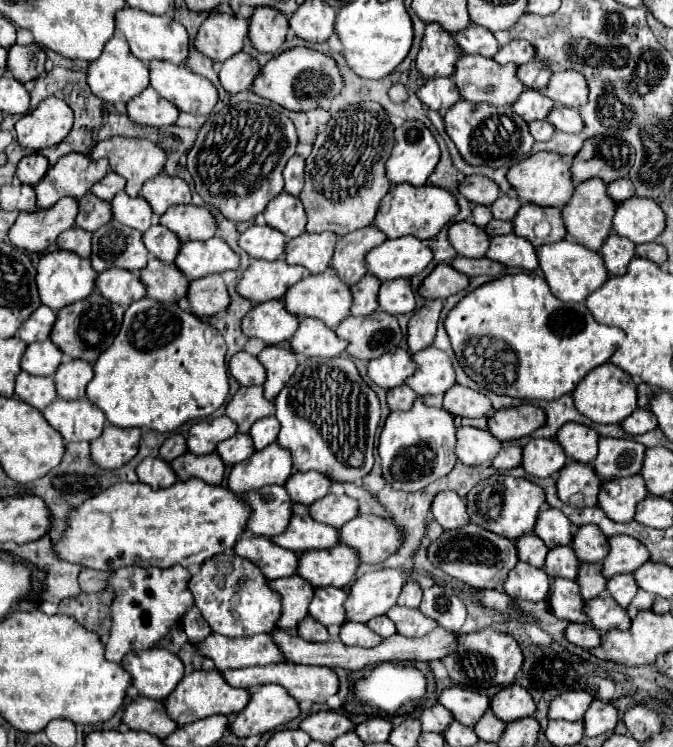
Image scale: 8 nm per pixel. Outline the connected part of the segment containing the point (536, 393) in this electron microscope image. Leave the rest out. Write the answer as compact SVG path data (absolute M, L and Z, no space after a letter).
M534 272L506 274L468 292L448 312L444 328L450 336L452 350L470 380L494 394L522 400L556 400L570 394L592 368L610 360L618 346L618 338L624 334L620 328L598 324L584 302L564 304L554 298L546 280Z

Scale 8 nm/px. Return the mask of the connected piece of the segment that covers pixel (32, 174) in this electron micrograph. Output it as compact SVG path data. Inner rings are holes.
M30 154L30 156L24 156L20 162L18 162L18 168L16 168L16 178L22 182L22 184L28 184L28 186L34 186L36 182L42 180L42 176L46 174L48 170L48 160L42 156L42 154Z

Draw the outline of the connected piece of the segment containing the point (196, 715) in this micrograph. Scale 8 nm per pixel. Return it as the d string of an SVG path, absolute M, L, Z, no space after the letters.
M196 670L188 676L184 676L180 680L180 684L176 686L176 690L172 692L172 696L162 700L168 716L178 724L190 724L194 720L212 716L212 714L222 714L222 716L232 716L236 712L240 712L240 708L244 708L244 704L248 704L248 690L240 690L240 688L230 688L222 674L218 670L214 672L204 672L204 670Z

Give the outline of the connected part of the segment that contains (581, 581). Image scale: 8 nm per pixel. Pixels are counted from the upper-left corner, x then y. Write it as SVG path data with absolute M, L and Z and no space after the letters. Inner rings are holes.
M580 562L578 568L578 576L576 582L580 586L580 596L584 600L602 596L606 590L606 578L600 572L600 564L588 564L588 562Z

